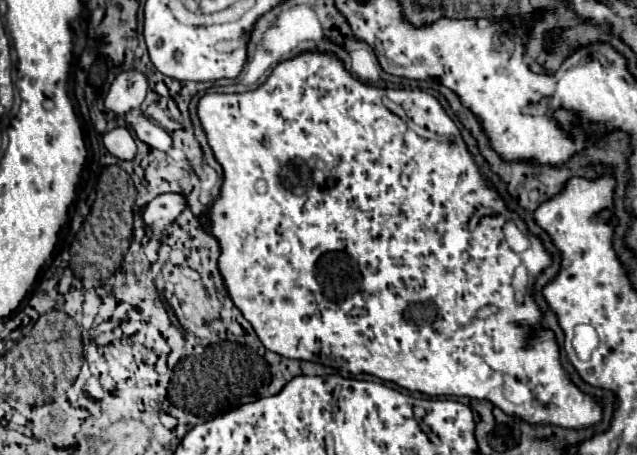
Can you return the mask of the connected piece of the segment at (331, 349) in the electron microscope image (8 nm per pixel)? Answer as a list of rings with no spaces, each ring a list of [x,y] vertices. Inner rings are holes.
[[[302,53],[290,61],[282,61],[274,67],[272,75],[254,91],[246,93],[210,93],[204,95],[198,103],[198,117],[208,135],[208,143],[224,167],[224,185],[222,193],[210,209],[210,229],[214,237],[222,245],[222,255],[218,259],[220,273],[224,277],[226,289],[234,301],[234,305],[242,311],[242,315],[254,327],[258,339],[264,343],[268,351],[274,351],[288,359],[302,359],[302,361],[316,361],[328,367],[336,367],[350,375],[374,375],[382,381],[396,383],[408,391],[420,391],[426,395],[468,395],[476,399],[486,399],[498,405],[504,413],[522,417],[528,423],[552,423],[568,429],[580,429],[588,425],[596,425],[602,419],[602,411],[596,405],[594,397],[582,393],[566,375],[558,359],[558,345],[550,331],[540,331],[540,335],[528,339],[526,329],[540,327],[540,311],[532,297],[518,295],[512,285],[512,275],[516,267],[526,267],[528,275],[536,279],[544,267],[550,265],[550,255],[544,249],[542,241],[534,237],[534,249],[526,249],[522,253],[514,253],[502,233],[502,225],[516,217],[512,211],[506,209],[504,201],[498,199],[496,191],[490,183],[482,177],[480,169],[476,167],[472,155],[468,153],[464,141],[460,139],[460,131],[454,121],[446,115],[442,105],[428,95],[426,91],[412,91],[412,89],[378,89],[356,81],[330,53]],[[388,97],[392,103],[398,103],[406,115],[420,127],[426,127],[434,135],[450,135],[454,137],[452,143],[440,141],[426,141],[418,133],[410,131],[410,127],[396,117],[382,99]],[[484,207],[488,215],[480,217],[478,223],[472,227],[470,219],[474,213]],[[510,375],[516,381],[524,383],[532,391],[532,399],[526,403],[512,403],[504,395],[504,377]]]

